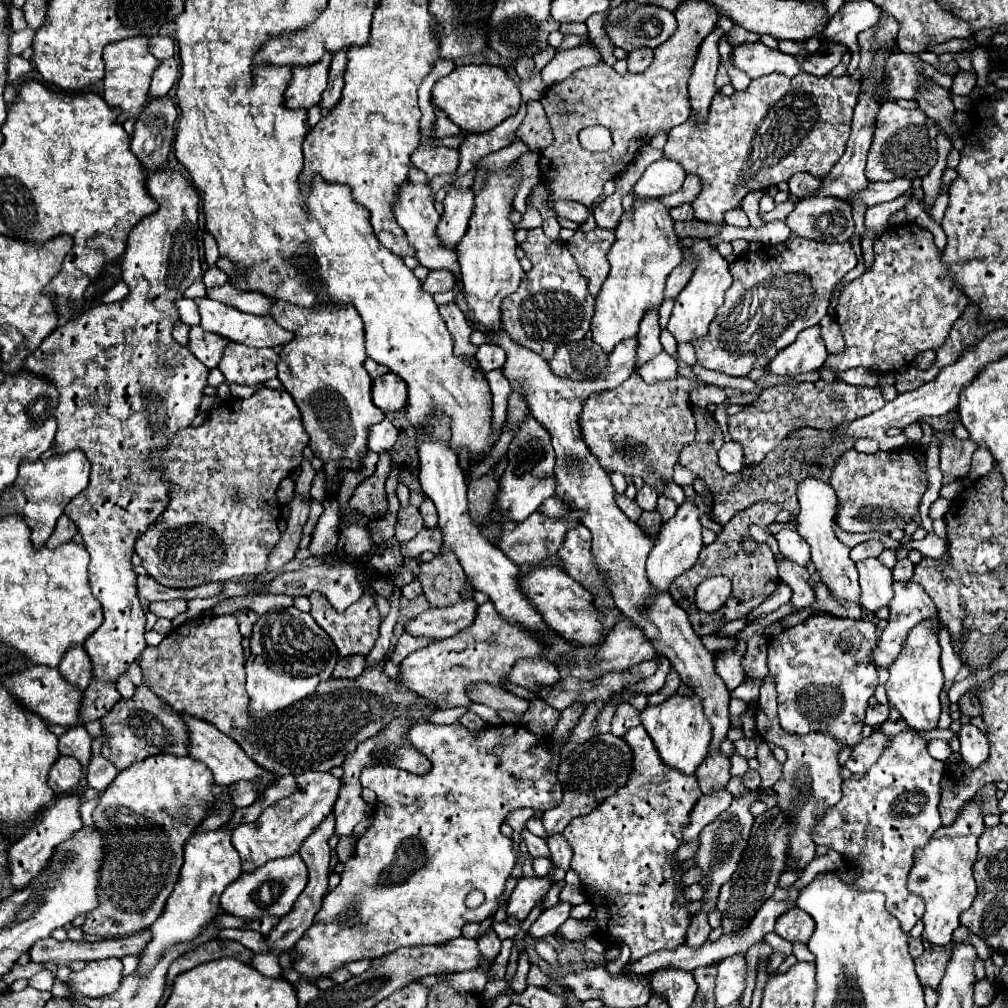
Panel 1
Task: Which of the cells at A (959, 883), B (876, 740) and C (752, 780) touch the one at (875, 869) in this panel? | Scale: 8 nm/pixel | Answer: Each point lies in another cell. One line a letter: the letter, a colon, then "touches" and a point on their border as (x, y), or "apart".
A: touches (911, 869)
B: touches (878, 758)
C: apart

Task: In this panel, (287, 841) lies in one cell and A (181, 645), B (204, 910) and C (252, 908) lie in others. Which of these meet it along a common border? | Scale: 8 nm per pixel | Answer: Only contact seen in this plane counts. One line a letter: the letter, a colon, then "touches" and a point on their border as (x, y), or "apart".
A: touches (312, 770)
B: touches (236, 850)
C: touches (269, 860)

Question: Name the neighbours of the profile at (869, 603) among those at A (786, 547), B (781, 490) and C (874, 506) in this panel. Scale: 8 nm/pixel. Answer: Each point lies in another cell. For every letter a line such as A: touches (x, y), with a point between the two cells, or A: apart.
A: apart
B: apart
C: apart

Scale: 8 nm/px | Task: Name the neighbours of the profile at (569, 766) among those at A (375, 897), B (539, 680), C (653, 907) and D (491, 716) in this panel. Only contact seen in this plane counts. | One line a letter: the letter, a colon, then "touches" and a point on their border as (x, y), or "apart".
A: touches (562, 792)
B: apart
C: touches (615, 793)
D: apart

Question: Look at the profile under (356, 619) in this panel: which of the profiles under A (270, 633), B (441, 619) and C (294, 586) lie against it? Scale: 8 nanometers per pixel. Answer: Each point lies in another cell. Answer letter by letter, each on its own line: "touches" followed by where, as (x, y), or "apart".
A: touches (326, 633)
B: apart
C: touches (331, 603)

